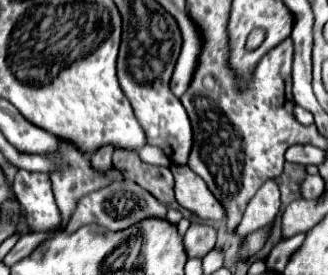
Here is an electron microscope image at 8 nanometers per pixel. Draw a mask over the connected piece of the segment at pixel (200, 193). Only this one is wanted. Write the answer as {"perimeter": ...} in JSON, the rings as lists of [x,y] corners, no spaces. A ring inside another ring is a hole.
{"perimeter":[[[171,164],[171,172],[175,176],[175,198],[183,208],[211,220],[221,220],[225,216],[223,204],[211,194],[211,190],[207,190],[203,178],[199,178],[189,166]]]}

